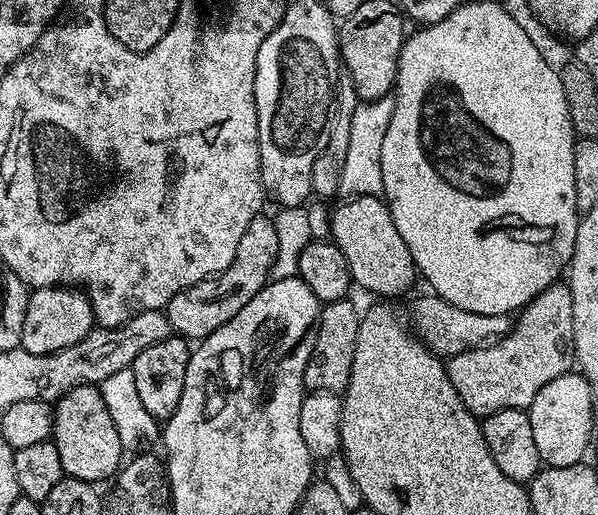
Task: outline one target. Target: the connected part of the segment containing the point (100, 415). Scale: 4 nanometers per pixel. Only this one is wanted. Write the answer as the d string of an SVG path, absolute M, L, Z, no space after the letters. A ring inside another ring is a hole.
M96 385L76 387L65 393L53 410L52 440L56 451L60 451L63 474L93 483L101 483L105 477L113 478L123 464L124 450L120 435L116 435L112 415L108 415L108 407L104 407L101 388Z

